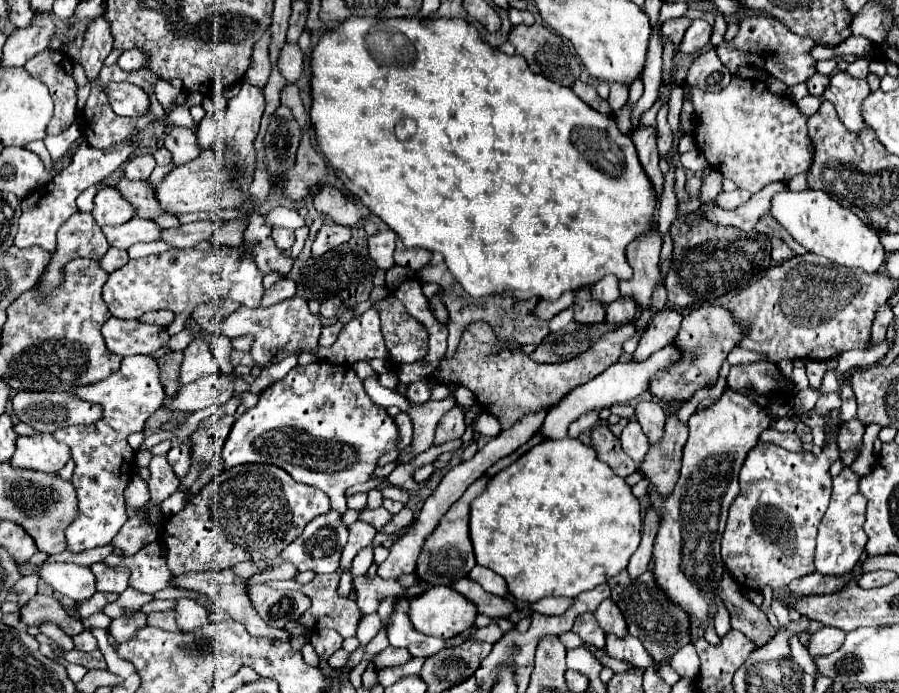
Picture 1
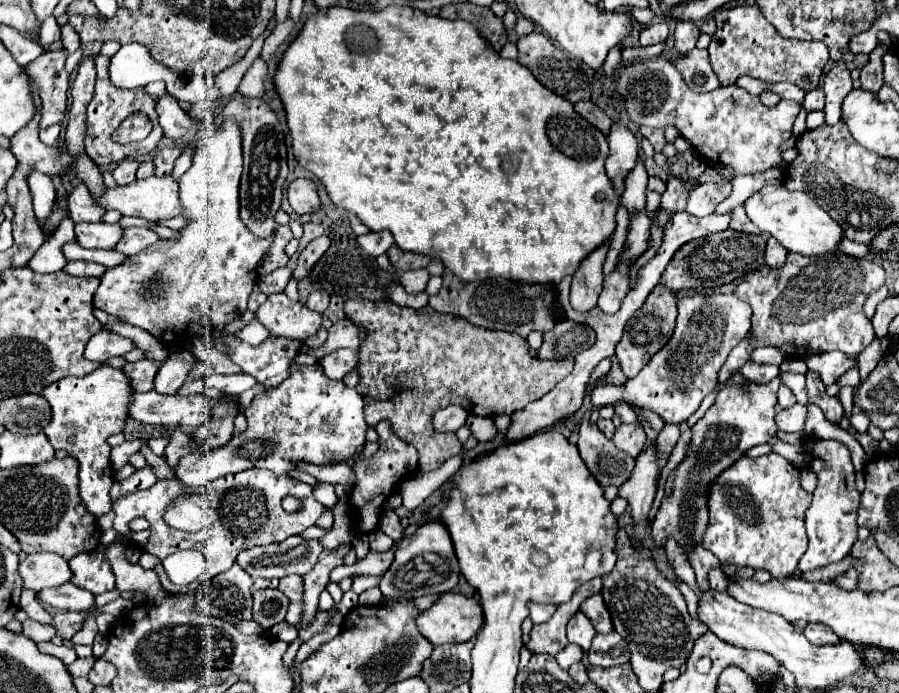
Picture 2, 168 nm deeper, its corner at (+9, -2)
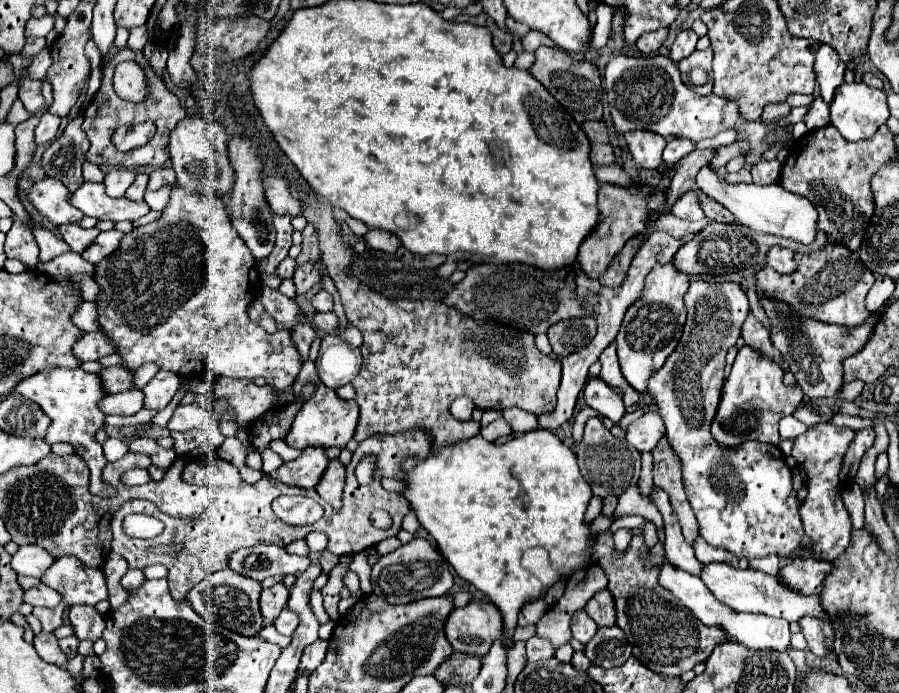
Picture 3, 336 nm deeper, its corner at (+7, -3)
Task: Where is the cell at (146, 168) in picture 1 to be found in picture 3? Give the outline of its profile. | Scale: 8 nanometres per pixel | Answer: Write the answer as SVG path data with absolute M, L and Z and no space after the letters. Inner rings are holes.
M113 168L105 174L105 192L107 196L111 198L121 198L125 196L129 184L135 180L135 172L133 170L127 170L127 168Z

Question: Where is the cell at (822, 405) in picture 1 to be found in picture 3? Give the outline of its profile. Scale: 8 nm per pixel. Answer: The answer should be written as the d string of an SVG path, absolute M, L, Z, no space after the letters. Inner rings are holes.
M759 298L761 308L765 310L769 324L771 324L771 344L781 352L785 358L787 370L791 370L803 388L805 396L809 398L833 398L841 384L841 362L845 356L851 356L853 352L859 352L869 338L871 330L875 328L877 318L869 316L861 328L851 328L847 332L845 328L839 326L827 326L819 320L811 320L809 316L799 316L799 312L791 312L787 304L781 300L771 300L771 298Z

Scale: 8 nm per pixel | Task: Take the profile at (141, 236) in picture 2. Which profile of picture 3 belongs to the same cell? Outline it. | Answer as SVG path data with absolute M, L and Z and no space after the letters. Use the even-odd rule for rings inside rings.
M109 230L109 232L101 232L97 238L95 238L95 244L91 244L91 248L85 248L81 252L81 256L91 262L91 264L97 264L101 262L105 256L109 256L111 252L115 252L115 248L119 246L123 238L123 232L117 232L117 230Z

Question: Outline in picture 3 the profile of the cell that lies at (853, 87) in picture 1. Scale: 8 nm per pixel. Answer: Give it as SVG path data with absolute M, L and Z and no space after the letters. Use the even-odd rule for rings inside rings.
M821 44L819 52L815 54L815 80L819 84L821 98L827 104L831 104L835 88L843 84L843 72L845 64L839 60L837 52L831 46Z

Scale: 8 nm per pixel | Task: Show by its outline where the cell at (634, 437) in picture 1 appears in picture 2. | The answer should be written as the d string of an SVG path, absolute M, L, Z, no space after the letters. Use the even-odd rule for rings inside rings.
M627 423L619 425L619 427L615 429L615 435L613 435L613 443L617 445L617 449L629 453L631 457L637 457L637 455L643 451L645 441L647 441L645 431L643 431L641 427L627 425Z

